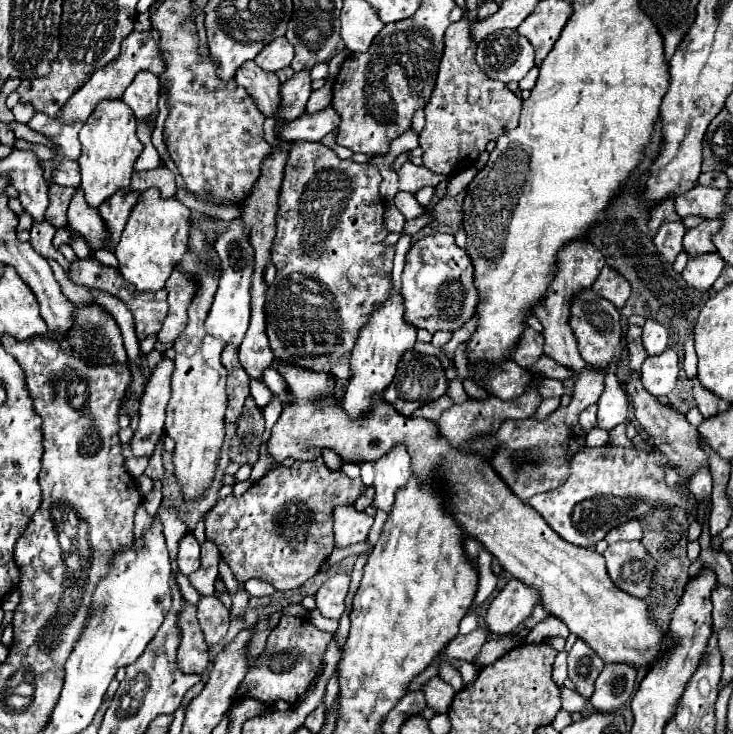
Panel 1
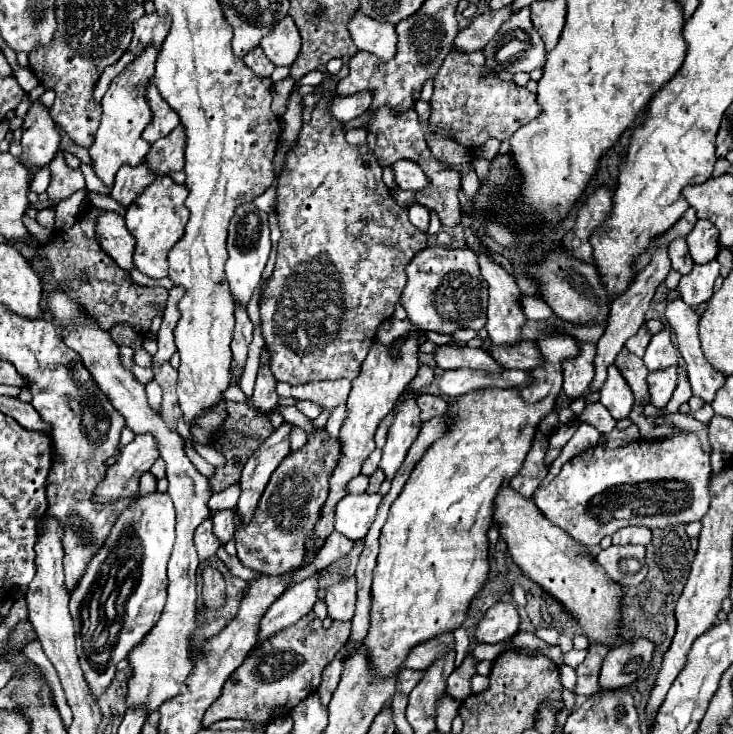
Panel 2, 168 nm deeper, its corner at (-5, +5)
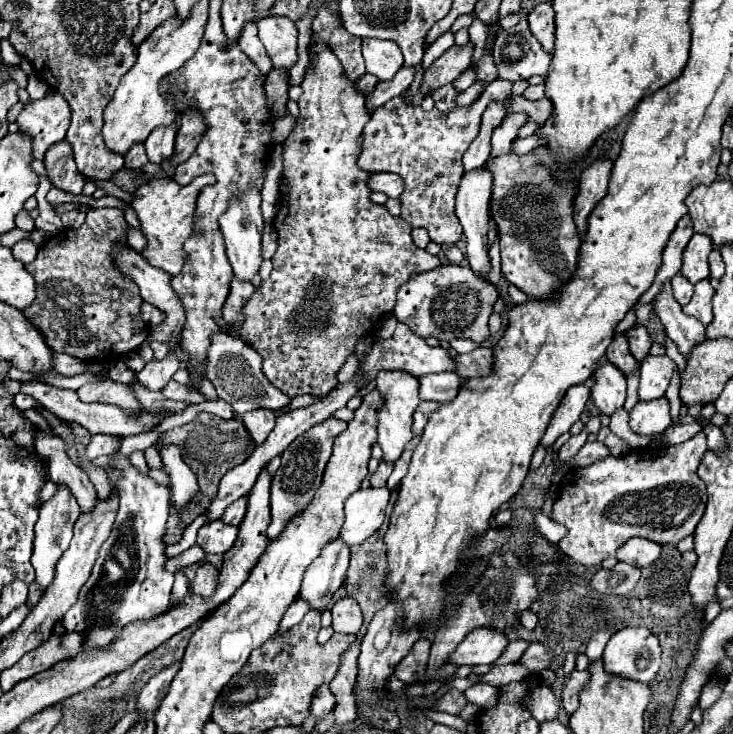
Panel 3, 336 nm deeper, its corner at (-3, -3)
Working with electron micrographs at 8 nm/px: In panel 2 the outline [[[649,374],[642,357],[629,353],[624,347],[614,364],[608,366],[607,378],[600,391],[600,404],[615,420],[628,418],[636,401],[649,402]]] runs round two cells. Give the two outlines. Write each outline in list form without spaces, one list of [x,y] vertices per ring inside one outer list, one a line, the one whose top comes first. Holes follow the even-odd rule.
[[[624,347],[617,358],[615,358],[614,363],[627,384],[629,384],[629,387],[631,387],[635,400],[648,403],[650,395],[647,387],[647,376],[650,373],[642,357],[629,353],[629,350]]]
[[[611,364],[607,369],[607,378],[600,391],[600,404],[605,406],[615,420],[628,418],[636,402],[631,387],[619,372],[617,366]]]

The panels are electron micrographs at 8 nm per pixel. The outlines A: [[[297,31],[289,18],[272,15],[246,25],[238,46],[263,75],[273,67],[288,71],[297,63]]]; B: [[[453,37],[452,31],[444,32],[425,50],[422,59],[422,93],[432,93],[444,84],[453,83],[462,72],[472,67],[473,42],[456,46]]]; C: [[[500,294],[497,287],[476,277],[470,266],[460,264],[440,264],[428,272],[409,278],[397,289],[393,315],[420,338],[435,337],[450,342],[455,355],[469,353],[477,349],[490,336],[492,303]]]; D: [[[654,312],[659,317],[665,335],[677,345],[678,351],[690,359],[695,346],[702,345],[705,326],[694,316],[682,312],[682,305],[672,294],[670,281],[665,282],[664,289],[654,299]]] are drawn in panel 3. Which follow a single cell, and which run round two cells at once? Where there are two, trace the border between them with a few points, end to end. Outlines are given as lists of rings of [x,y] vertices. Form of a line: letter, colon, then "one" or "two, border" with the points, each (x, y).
A: two, border (256, 23), (258, 39), (262, 43), (273, 66)
B: two, border (453, 45), (438, 58), (424, 71)
C: two, border (450, 343), (456, 337), (467, 337), (479, 345)
D: one

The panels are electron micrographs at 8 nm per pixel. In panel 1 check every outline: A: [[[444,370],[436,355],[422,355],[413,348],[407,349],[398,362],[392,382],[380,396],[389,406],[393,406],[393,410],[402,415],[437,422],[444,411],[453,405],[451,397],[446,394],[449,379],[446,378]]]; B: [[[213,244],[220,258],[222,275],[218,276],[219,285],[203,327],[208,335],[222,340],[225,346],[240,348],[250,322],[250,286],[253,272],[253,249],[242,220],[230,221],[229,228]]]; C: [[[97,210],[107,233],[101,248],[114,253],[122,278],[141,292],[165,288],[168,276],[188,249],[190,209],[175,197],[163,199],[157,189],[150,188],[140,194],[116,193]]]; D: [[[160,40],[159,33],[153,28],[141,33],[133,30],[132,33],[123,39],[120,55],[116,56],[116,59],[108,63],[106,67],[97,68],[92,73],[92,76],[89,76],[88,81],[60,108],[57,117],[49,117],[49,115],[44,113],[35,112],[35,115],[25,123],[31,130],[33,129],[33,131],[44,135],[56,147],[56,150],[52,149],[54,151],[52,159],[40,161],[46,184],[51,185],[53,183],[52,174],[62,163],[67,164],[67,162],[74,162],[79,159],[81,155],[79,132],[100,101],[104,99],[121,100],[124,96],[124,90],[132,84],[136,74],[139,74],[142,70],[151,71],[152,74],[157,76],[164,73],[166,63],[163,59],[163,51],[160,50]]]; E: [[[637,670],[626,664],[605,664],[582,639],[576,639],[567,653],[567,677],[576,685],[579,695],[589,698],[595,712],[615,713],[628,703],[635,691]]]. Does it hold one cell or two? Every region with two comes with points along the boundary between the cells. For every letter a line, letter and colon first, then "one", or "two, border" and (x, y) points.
A: two, border (445, 394), (430, 402), (426, 402), (413, 415)
B: one
C: two, border (138, 194), (125, 223), (113, 251)
D: one
E: two, border (605, 664), (595, 679), (593, 690), (588, 697)

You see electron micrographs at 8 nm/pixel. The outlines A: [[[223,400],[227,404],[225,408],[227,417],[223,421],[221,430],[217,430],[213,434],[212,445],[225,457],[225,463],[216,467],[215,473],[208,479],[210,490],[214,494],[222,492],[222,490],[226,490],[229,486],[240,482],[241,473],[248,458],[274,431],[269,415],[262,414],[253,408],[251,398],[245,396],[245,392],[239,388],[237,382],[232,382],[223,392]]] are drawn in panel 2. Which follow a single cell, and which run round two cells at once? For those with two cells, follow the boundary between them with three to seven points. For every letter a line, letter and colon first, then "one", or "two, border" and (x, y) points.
A: two, border (226, 401), (234, 400), (252, 405)

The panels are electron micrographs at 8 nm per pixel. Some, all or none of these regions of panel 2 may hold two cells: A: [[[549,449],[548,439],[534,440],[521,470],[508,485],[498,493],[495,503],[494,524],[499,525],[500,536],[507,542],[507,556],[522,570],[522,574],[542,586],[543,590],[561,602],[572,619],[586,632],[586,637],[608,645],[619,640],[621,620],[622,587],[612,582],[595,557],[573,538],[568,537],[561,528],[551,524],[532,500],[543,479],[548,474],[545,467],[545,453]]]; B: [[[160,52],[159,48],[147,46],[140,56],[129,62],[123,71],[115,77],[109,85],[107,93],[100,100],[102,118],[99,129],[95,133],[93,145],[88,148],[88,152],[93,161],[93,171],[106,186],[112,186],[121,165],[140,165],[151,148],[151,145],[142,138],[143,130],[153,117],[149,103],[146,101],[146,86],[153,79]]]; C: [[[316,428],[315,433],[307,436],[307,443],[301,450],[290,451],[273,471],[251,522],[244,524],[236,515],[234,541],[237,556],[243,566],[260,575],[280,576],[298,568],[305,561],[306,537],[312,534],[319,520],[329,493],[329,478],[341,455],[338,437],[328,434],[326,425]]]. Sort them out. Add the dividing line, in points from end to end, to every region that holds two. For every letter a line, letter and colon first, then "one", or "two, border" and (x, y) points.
A: two, border (508, 485), (524, 497), (531, 498)
B: one
C: one

